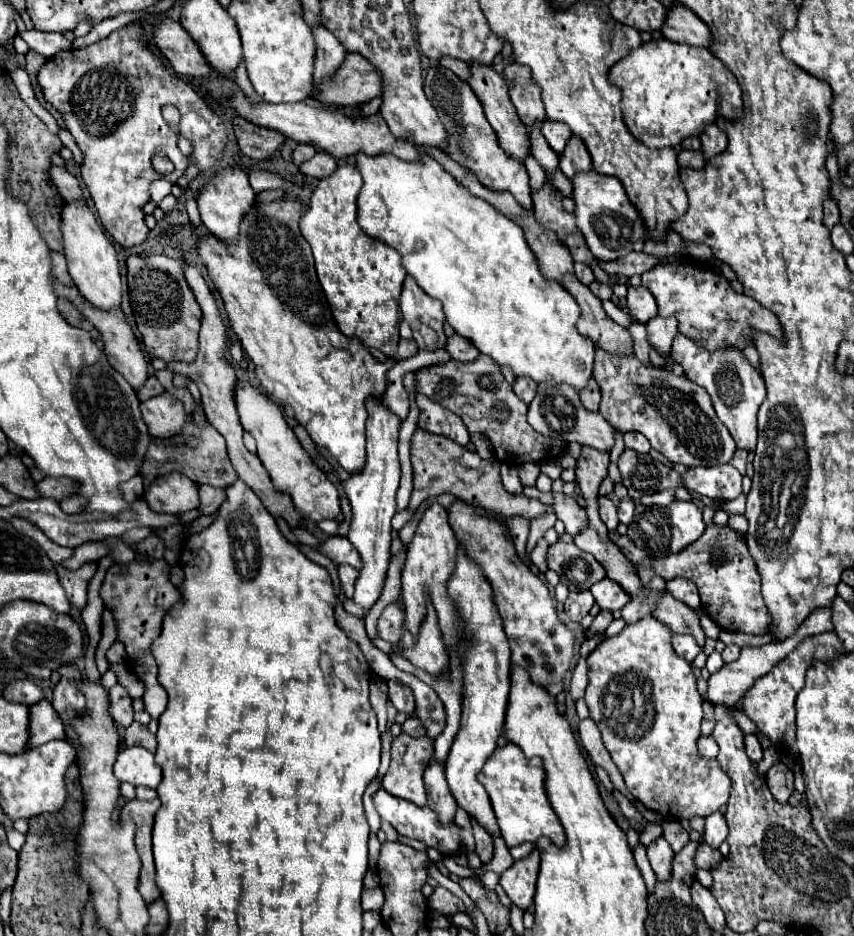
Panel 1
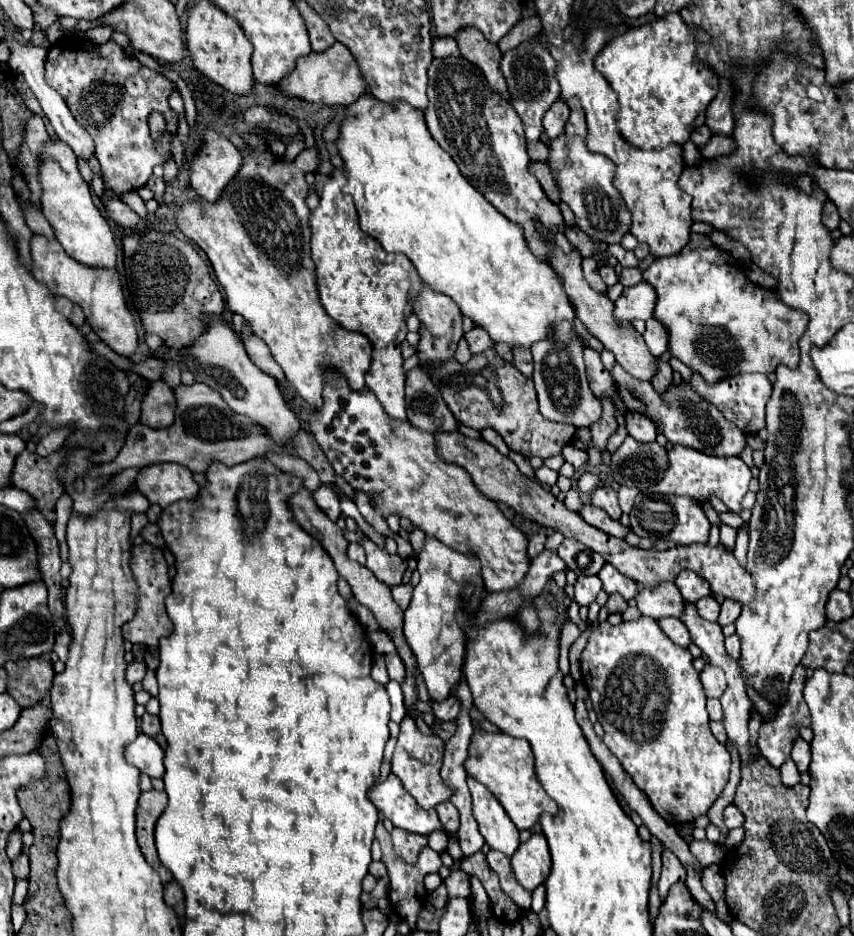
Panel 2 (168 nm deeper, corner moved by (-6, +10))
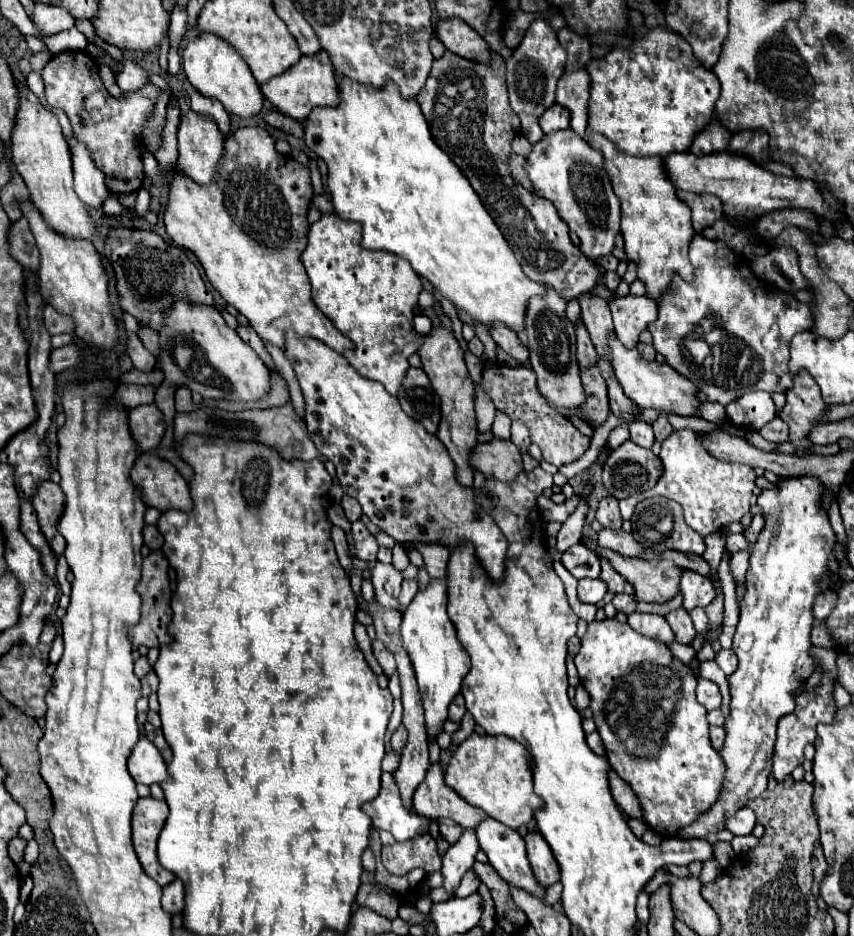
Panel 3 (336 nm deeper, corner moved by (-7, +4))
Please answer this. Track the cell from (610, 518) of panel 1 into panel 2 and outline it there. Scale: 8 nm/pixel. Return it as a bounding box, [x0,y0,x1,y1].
[593,486,621,520]

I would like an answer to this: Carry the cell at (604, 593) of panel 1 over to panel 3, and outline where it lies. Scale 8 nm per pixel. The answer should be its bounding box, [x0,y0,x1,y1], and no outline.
[600,556,634,594]

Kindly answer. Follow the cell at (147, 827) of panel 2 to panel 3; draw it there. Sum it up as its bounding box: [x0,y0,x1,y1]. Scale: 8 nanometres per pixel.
[132,796,176,886]

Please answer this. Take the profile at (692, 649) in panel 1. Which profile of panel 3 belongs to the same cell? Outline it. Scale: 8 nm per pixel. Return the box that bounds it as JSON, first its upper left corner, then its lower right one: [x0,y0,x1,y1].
[627,612,674,644]

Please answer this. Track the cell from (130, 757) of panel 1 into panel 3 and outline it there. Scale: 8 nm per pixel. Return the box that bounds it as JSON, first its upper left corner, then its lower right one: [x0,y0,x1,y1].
[128,736,168,784]

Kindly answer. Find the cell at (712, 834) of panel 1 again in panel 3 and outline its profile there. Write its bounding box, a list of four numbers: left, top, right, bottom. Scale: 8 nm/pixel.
[726,806,756,836]

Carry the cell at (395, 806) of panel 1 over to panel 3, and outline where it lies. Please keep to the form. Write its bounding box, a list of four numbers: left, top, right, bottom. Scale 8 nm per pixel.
[362,772,430,842]

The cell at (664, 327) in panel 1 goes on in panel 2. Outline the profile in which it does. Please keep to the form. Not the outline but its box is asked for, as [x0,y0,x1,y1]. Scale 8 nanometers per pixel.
[643,318,669,356]

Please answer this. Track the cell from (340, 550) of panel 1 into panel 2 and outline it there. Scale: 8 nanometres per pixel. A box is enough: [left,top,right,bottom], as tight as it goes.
[361,538,405,586]

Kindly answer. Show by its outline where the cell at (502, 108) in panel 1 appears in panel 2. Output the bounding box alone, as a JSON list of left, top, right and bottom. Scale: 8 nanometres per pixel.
[455,28,509,100]

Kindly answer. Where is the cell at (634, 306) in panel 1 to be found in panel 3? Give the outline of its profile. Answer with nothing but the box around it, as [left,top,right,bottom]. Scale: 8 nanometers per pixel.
[610,296,658,348]

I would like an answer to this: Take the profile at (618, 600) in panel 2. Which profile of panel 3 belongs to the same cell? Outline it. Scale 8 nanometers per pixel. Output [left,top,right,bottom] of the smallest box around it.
[612,594,636,614]

